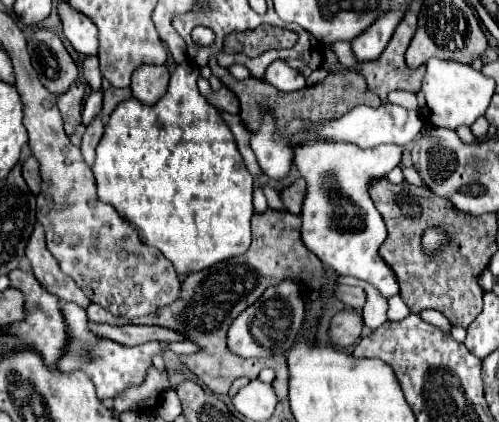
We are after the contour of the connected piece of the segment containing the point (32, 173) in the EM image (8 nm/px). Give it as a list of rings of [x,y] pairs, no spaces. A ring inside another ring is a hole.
[[[32,155],[24,161],[22,175],[24,175],[24,181],[28,183],[30,191],[36,195],[40,191],[40,171],[38,171],[38,161]]]

